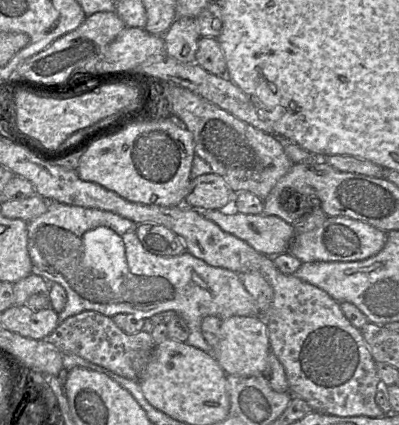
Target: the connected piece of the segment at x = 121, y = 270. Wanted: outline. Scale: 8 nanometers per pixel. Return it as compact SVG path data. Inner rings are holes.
M49 202L47 211L27 224L27 248L32 274L42 276L50 284L60 284L67 294L66 305L58 313L59 323L84 311L95 311L110 318L117 314L132 314L145 321L142 331L151 334L154 325L148 319L165 311L175 311L189 327L186 343L211 353L201 332L205 317L215 316L224 320L232 316L260 316L254 299L245 289L238 273L210 266L188 252L173 257L154 255L138 239L138 224L113 212Z

